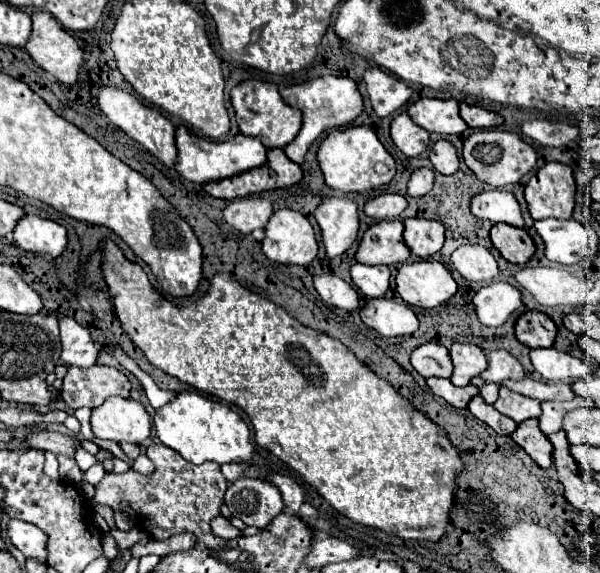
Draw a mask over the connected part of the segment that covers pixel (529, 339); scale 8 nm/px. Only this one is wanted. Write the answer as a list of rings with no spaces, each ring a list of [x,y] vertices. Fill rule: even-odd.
[[[527,311],[517,319],[515,335],[523,345],[527,345],[531,349],[553,347],[557,327],[549,315],[541,313],[541,311]]]

